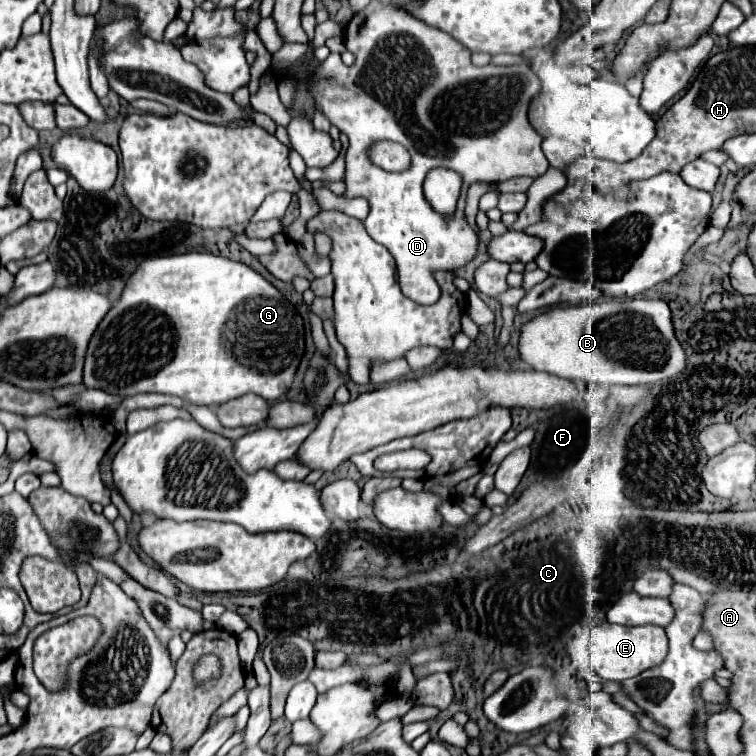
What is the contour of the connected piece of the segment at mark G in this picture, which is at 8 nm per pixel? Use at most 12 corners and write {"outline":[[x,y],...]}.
{"outline":[[211,252],[139,264],[83,382],[275,402],[299,310]]}

